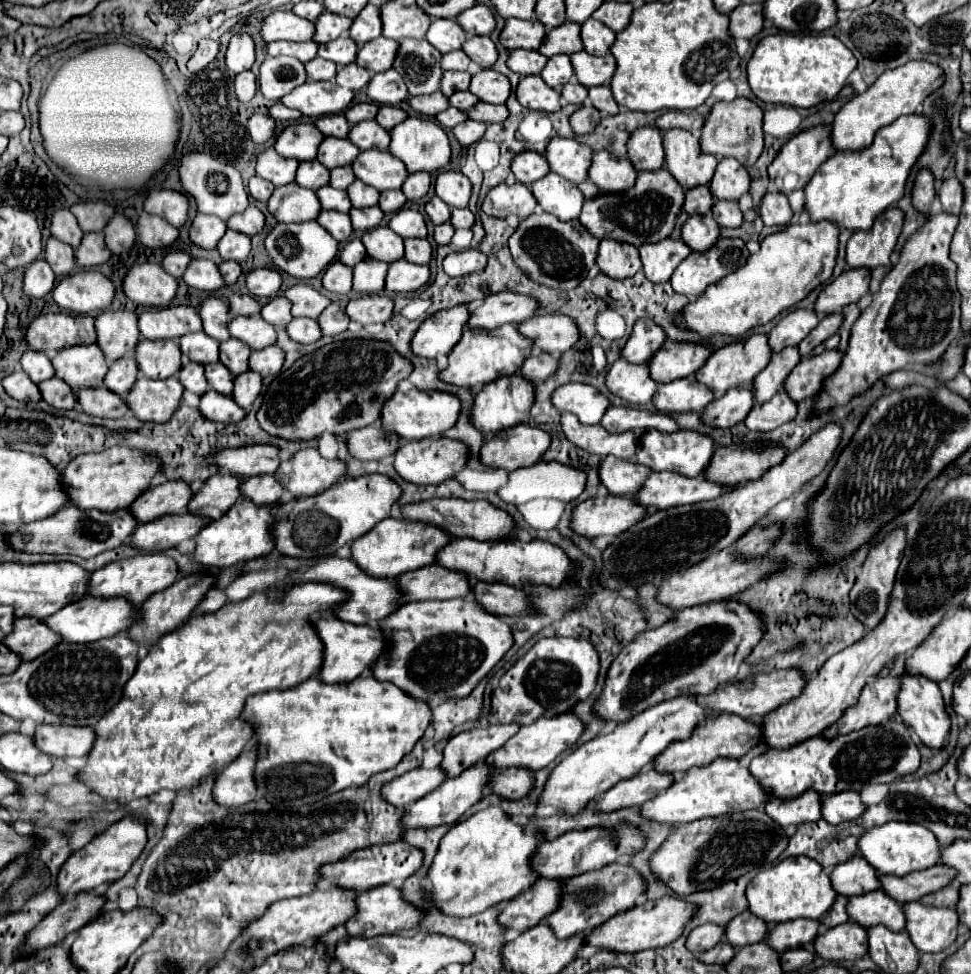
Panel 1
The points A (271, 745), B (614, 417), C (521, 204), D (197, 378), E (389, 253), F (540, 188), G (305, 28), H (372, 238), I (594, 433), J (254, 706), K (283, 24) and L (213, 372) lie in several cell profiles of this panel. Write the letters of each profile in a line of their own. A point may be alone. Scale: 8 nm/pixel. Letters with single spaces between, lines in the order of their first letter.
A J
B
C
D
E H
F
G K
I
L

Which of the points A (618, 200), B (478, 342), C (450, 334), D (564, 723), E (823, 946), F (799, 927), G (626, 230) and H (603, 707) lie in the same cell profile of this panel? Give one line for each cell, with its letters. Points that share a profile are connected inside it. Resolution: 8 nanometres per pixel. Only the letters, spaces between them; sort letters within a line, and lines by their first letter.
A G
B
C
D
E
F
H

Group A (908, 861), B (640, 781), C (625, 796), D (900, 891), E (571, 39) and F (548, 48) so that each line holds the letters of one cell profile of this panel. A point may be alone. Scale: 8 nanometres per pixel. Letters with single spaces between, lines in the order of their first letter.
A
B C
D
E F

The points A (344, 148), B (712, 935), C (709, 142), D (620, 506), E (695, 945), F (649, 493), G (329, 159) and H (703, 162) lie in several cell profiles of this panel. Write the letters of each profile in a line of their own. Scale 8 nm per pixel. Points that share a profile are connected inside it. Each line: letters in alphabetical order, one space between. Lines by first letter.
A G
B E
C
D
F
H

